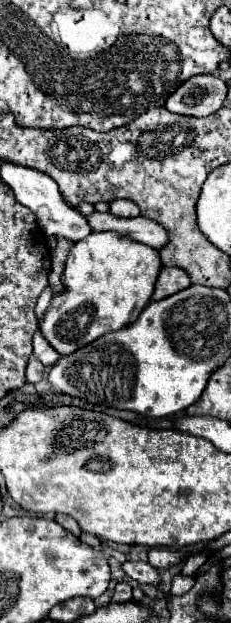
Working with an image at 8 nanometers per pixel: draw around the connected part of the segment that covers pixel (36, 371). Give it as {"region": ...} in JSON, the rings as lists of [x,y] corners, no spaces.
{"region":[[[32,355],[32,359],[28,361],[28,367],[26,367],[26,381],[28,383],[38,383],[40,379],[42,379],[42,375],[44,375],[44,371],[46,371],[46,367]]]}

